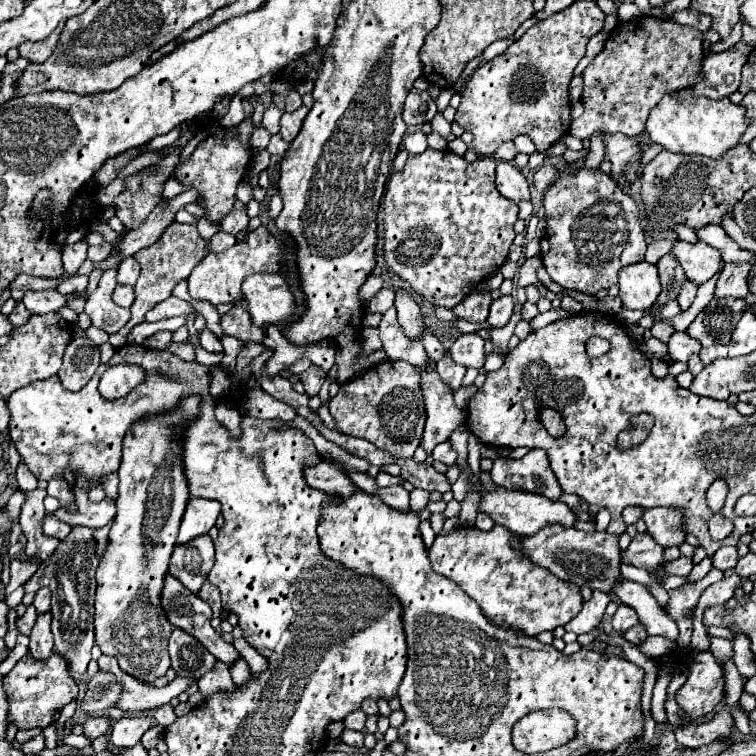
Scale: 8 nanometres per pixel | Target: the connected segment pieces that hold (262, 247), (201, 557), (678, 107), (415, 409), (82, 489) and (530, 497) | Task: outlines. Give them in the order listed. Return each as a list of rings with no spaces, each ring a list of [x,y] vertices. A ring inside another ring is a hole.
[[[257,228],[247,236],[243,244],[235,244],[223,254],[207,254],[187,278],[189,294],[195,300],[207,300],[213,306],[243,302],[243,292],[241,292],[243,280],[251,274],[263,274],[263,272],[281,274],[281,270],[285,268],[285,256],[287,256],[285,244],[277,240],[271,232],[267,232],[267,228]]]
[[[203,534],[191,540],[191,544],[175,546],[169,564],[169,574],[175,576],[187,590],[197,594],[201,584],[207,580],[213,562],[215,562],[213,540],[207,534]]]
[[[681,90],[679,94],[683,96],[683,100],[677,100],[677,96],[665,94],[663,100],[651,110],[645,126],[651,142],[661,144],[663,148],[677,154],[701,154],[709,158],[719,158],[723,156],[723,152],[739,144],[741,136],[751,124],[741,104],[733,104],[729,98],[713,100],[707,96],[699,96],[693,100],[691,94],[685,90]]]
[[[385,360],[339,388],[337,396],[329,402],[331,416],[341,432],[373,442],[393,458],[411,458],[421,442],[427,420],[419,380],[421,374],[413,364],[405,360]]]
[[[83,478],[77,479],[77,486],[75,486],[75,498],[77,498],[77,506],[79,506],[79,512],[73,514],[73,512],[67,512],[63,508],[59,508],[57,512],[49,514],[57,520],[63,520],[71,526],[87,526],[87,528],[103,528],[109,520],[115,518],[115,504],[113,500],[103,500],[99,504],[92,504],[88,499],[89,484]]]
[[[477,480],[477,488],[481,490],[479,510],[487,512],[497,524],[509,528],[511,532],[517,532],[519,536],[533,536],[535,532],[539,532],[541,528],[551,526],[551,524],[561,524],[563,528],[571,528],[577,522],[577,514],[565,502],[559,502],[559,500],[553,502],[543,496],[535,496],[531,492],[515,492],[515,490],[507,490],[507,488],[497,488],[493,492],[487,492],[479,486],[479,480]]]

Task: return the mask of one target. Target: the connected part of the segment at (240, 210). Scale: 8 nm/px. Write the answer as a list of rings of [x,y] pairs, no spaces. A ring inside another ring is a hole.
[[[239,200],[235,202],[235,208],[231,208],[231,212],[229,212],[227,216],[223,216],[223,220],[221,220],[221,228],[223,228],[223,232],[233,234],[233,236],[235,236],[237,232],[245,230],[247,224],[249,224],[247,208],[245,208],[245,204],[239,202]]]

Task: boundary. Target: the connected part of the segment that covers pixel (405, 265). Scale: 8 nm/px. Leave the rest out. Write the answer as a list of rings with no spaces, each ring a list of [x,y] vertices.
[[[427,148],[423,154],[409,154],[403,172],[391,174],[391,180],[387,184],[387,192],[385,192],[385,198],[383,198],[383,252],[385,252],[385,262],[399,278],[409,282],[409,286],[417,294],[421,294],[425,300],[429,300],[431,304],[453,308],[455,304],[459,304],[463,300],[465,294],[469,294],[469,284],[481,282],[489,274],[495,274],[503,266],[503,262],[507,260],[509,246],[513,244],[513,238],[515,238],[513,224],[517,220],[517,210],[519,208],[517,208],[517,204],[511,204],[511,200],[507,200],[505,196],[499,196],[499,190],[495,188],[495,166],[497,166],[497,162],[491,156],[481,156],[475,162],[467,162],[463,156],[457,156],[451,150]]]

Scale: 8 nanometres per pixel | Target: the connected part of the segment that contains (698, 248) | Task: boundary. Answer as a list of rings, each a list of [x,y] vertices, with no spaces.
[[[679,240],[671,252],[681,262],[687,278],[697,282],[699,286],[705,284],[711,276],[715,276],[723,268],[723,260],[721,260],[723,256],[717,252],[717,248],[711,248],[701,240],[695,244]]]

